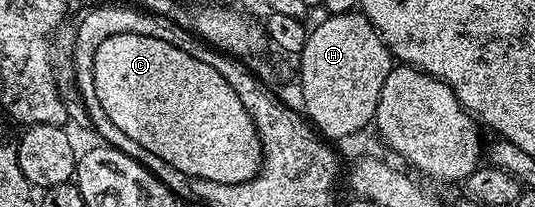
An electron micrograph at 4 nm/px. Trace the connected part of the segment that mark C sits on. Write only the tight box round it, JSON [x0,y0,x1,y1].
[95,35,263,184]

